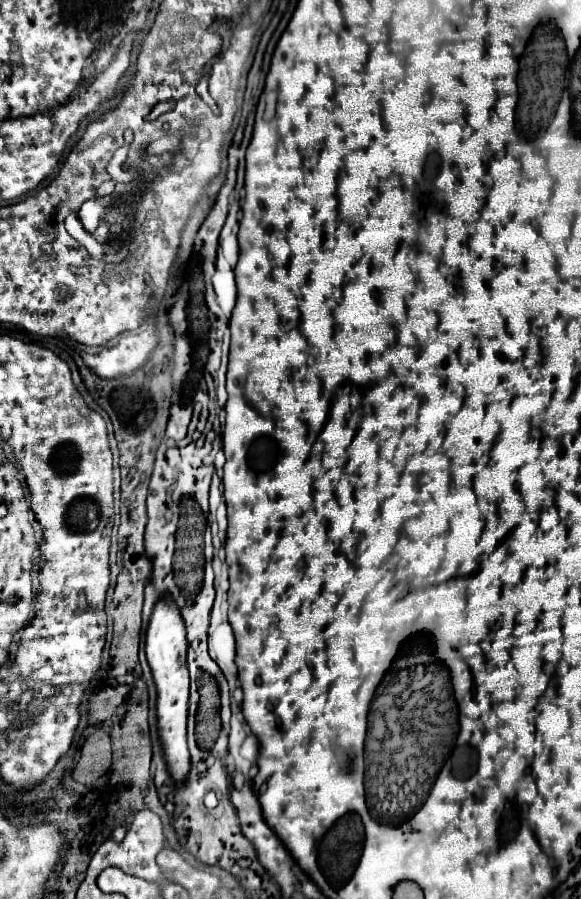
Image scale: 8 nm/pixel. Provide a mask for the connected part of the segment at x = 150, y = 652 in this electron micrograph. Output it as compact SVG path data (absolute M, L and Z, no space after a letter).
M171 596L157 600L145 636L145 654L153 670L157 684L157 716L159 716L159 734L165 748L165 758L171 770L171 776L181 784L189 774L189 750L187 750L187 700L189 700L189 672L187 672L187 638L185 638L185 620L177 602Z

